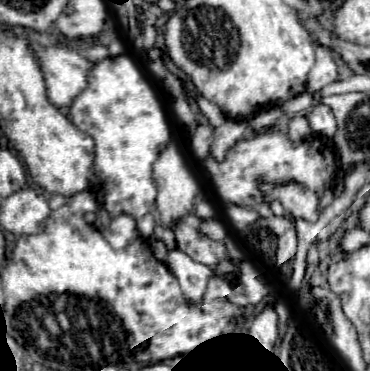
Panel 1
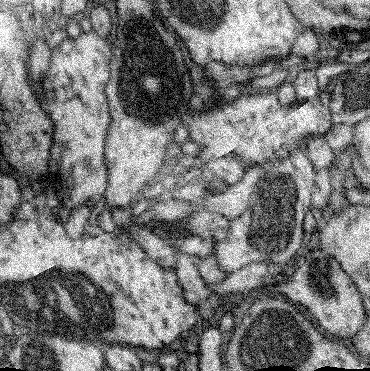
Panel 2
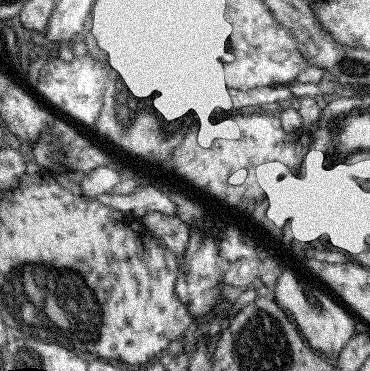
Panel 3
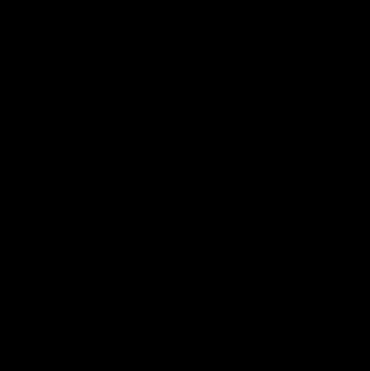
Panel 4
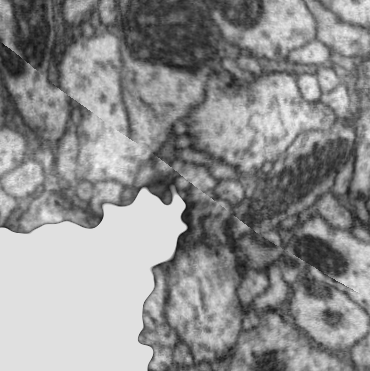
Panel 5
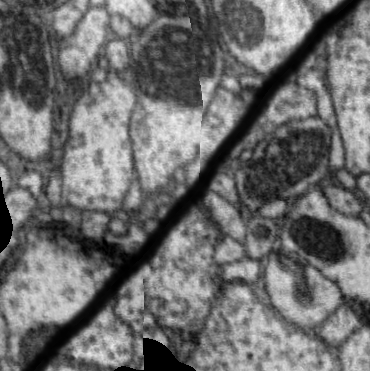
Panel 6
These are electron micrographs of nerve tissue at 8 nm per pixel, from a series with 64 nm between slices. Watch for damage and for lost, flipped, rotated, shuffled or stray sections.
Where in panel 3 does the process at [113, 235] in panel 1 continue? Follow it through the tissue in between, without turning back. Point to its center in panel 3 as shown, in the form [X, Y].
[101, 181]

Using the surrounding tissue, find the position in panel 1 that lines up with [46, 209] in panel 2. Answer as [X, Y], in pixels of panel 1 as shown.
[81, 214]

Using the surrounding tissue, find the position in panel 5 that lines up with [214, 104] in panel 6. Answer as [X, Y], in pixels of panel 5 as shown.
[210, 86]

